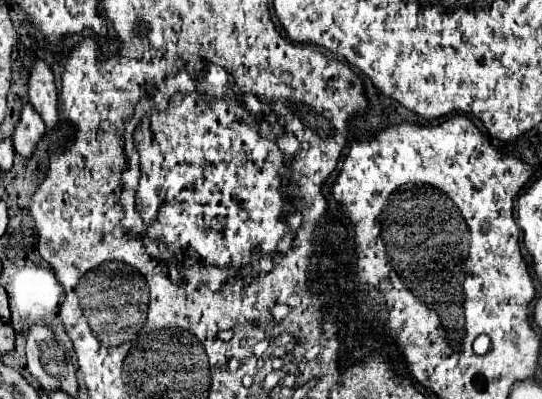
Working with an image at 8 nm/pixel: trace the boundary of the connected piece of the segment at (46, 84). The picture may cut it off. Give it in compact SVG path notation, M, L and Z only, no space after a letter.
M33 61L29 77L29 103L39 111L45 121L47 131L57 129L59 111L57 111L57 89L53 83L53 73L45 61Z

